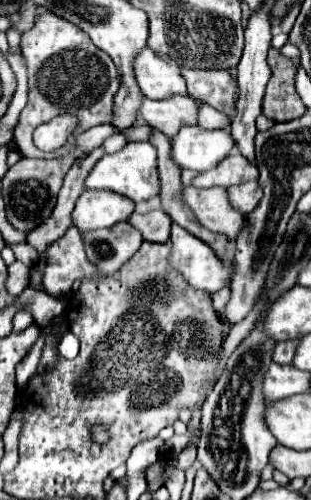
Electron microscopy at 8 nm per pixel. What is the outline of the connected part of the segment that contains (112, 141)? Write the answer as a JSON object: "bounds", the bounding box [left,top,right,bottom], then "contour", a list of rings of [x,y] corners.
{"bounds":[101,133,127,153],"contour":[[[115,133],[115,135],[107,137],[107,139],[105,139],[105,143],[103,143],[101,147],[103,147],[103,151],[105,151],[105,153],[115,153],[115,151],[119,151],[125,143],[127,143],[127,139],[125,139],[121,133]]]}

